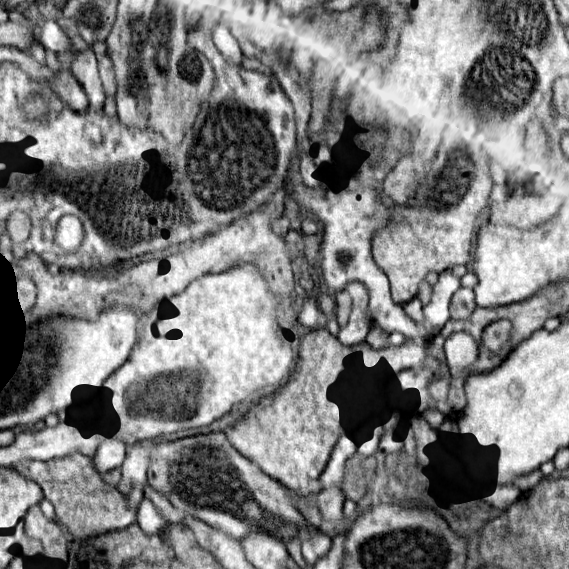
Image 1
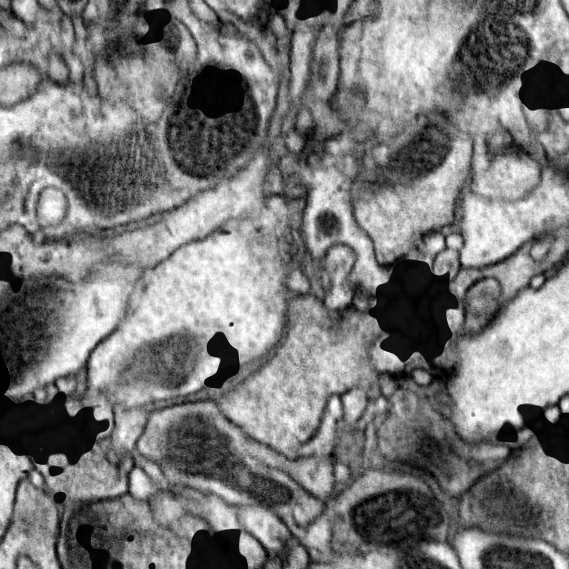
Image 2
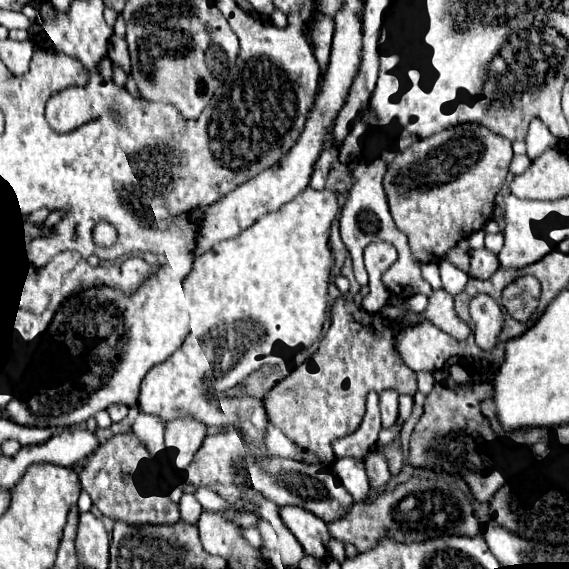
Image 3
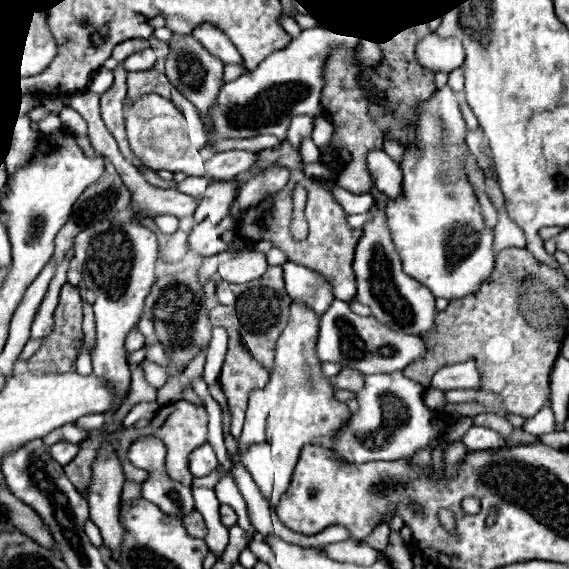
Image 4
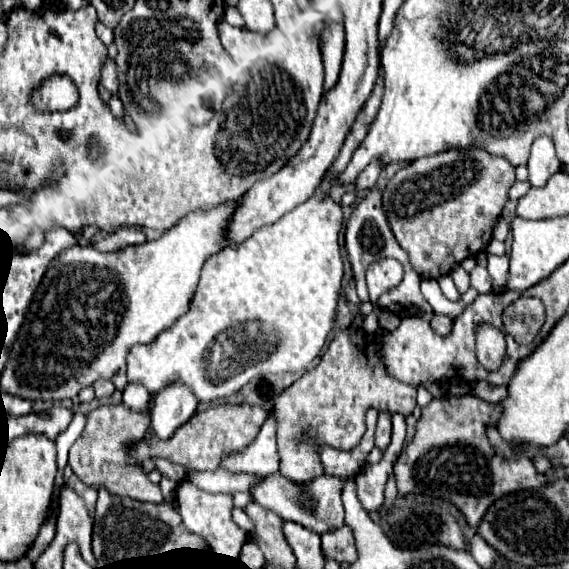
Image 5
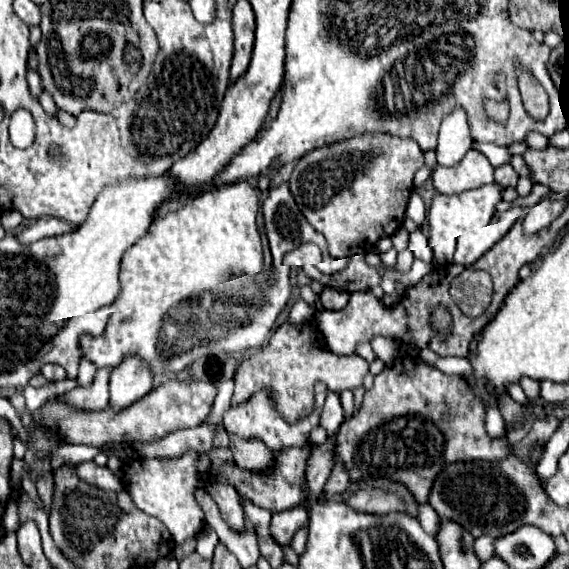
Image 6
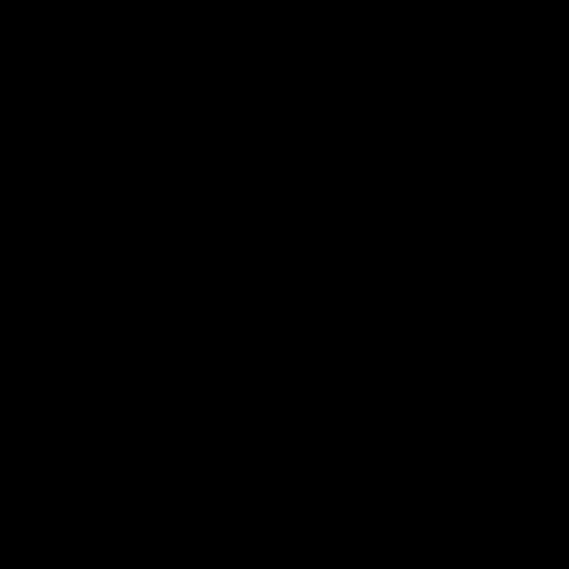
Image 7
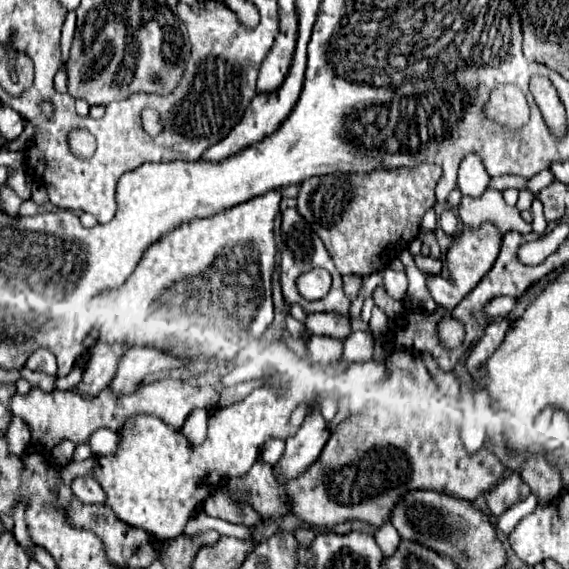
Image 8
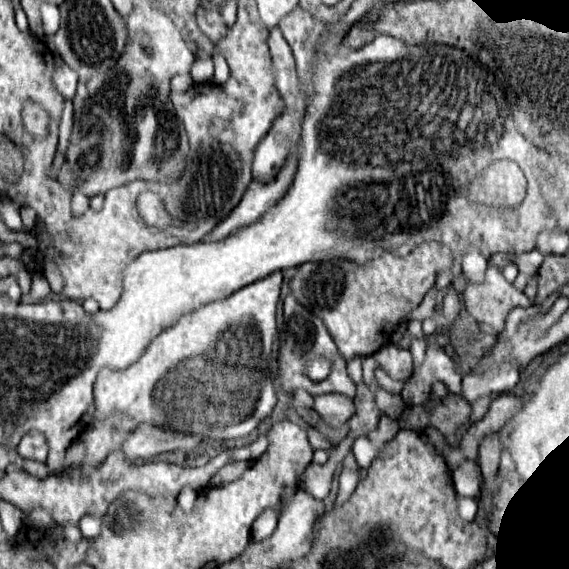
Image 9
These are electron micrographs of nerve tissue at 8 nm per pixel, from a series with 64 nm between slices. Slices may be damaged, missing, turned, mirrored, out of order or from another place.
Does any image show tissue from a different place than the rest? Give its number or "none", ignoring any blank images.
4

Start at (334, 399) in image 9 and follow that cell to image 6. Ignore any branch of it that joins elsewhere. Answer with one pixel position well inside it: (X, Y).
(334, 300)

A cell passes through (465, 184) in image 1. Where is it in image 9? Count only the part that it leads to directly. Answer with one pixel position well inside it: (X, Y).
(361, 305)

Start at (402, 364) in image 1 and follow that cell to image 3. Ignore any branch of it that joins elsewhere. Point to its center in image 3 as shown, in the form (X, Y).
(324, 400)

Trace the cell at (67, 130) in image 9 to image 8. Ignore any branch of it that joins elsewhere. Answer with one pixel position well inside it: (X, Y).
(70, 26)

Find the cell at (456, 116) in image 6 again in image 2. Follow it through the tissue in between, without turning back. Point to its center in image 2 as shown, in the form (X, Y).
(501, 140)

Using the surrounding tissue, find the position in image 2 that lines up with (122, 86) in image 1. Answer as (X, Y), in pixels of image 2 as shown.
(101, 56)

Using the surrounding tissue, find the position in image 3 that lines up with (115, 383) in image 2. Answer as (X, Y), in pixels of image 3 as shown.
(167, 409)

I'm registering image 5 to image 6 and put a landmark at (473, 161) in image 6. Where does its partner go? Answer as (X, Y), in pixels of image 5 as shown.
(560, 187)

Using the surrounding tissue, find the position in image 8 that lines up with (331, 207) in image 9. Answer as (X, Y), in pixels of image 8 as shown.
(332, 127)

